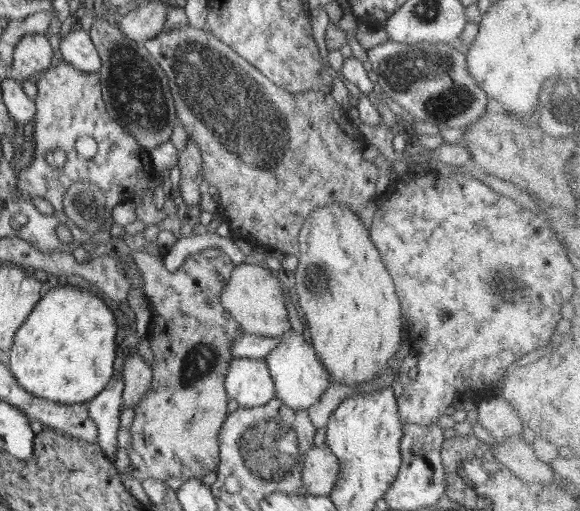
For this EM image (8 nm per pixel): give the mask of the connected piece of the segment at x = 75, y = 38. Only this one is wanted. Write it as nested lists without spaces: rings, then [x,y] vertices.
[[[83,29],[70,32],[60,42],[61,60],[86,73],[98,73],[101,59],[92,40]]]

